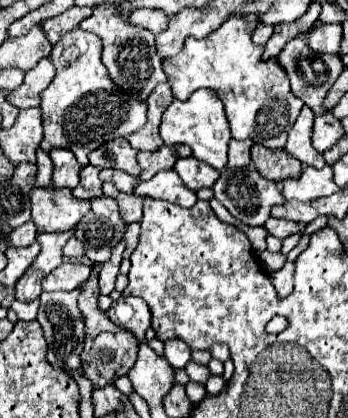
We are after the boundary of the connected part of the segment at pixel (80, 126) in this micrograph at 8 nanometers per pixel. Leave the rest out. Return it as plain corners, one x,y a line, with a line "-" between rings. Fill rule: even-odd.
83,29
69,31
53,45
51,63
55,65
55,79
43,91
41,119
43,119
43,141
41,149
49,153
55,147
63,147
75,153
81,167
89,163
87,155
103,145
105,141
127,137
141,129
145,123
147,103
127,97
115,87
107,69
101,63
101,41
93,33

